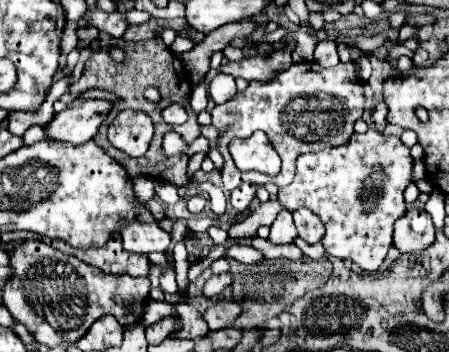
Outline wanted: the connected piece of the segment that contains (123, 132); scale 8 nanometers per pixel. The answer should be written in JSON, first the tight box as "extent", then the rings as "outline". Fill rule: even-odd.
{"extent":[109,110,153,156],"outline":[[[121,110],[109,124],[109,142],[129,156],[143,156],[153,140],[153,122],[141,110]]]}

